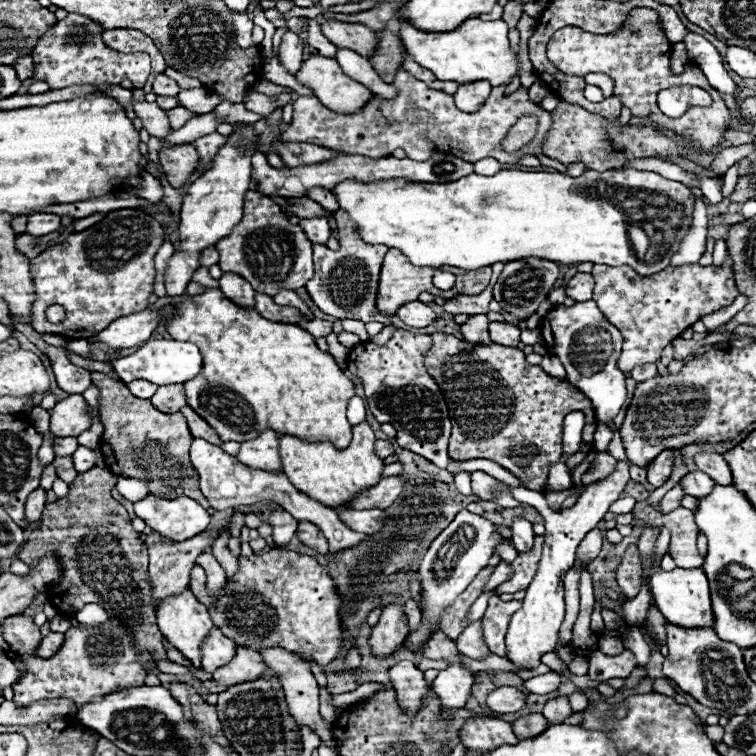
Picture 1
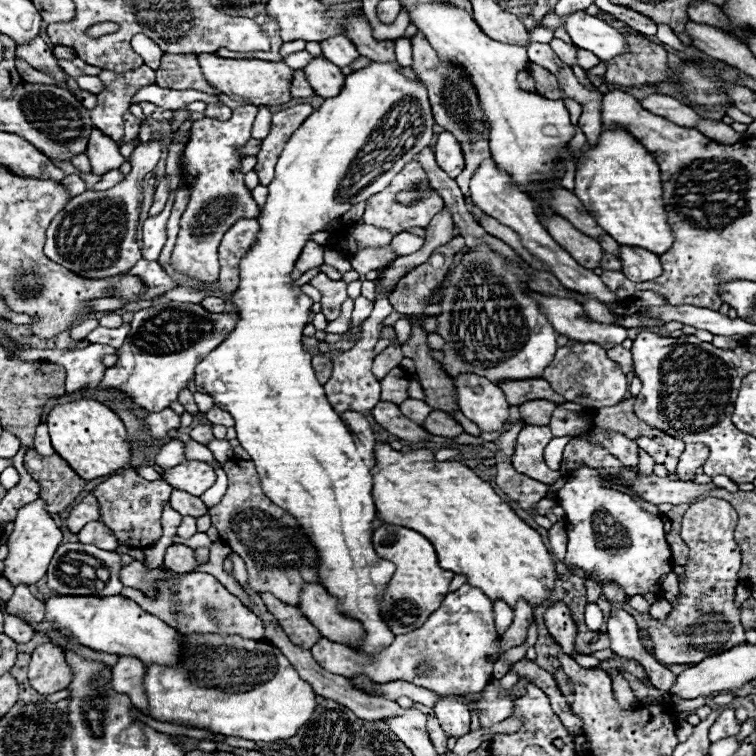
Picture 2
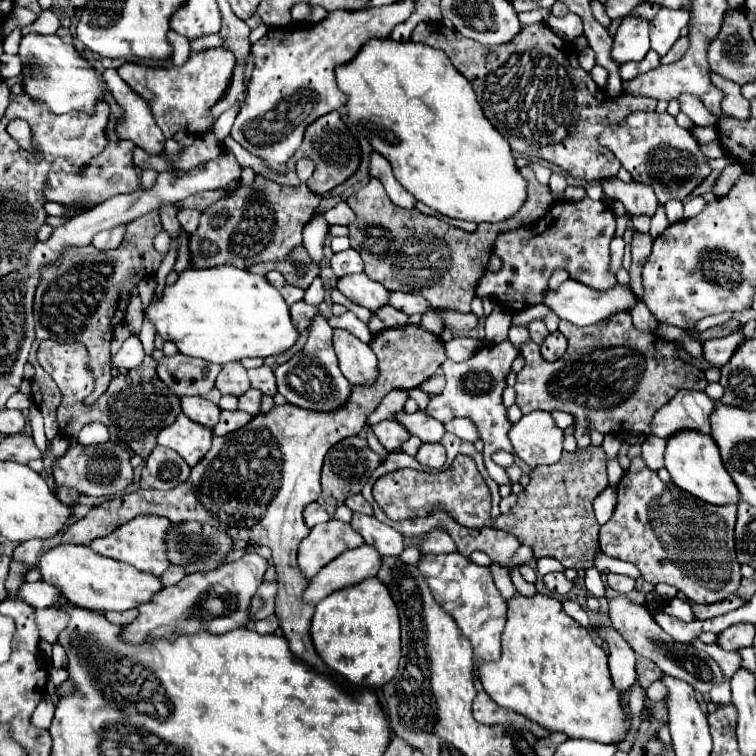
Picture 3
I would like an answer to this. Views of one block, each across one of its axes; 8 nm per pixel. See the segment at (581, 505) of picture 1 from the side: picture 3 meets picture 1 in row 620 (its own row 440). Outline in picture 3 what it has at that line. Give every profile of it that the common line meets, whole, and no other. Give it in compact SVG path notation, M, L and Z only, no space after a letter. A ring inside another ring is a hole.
M530 412L510 430L510 442L516 458L528 466L556 464L562 456L562 430L554 424L550 412Z

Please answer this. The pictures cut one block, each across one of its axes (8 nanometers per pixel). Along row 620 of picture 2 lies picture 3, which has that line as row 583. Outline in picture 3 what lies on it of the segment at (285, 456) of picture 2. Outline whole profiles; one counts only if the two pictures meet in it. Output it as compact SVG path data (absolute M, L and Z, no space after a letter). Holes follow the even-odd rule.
M378 578L338 590L316 604L312 640L328 668L344 676L352 686L378 690L390 682L400 662L400 620L388 588Z

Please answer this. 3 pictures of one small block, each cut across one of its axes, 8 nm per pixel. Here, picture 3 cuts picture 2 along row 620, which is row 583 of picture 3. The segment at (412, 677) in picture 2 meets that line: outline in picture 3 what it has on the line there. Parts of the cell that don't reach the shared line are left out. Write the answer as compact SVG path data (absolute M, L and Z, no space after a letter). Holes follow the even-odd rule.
M422 554L418 570L424 576L432 598L454 618L474 648L474 678L480 662L500 658L500 636L506 624L506 600L494 586L490 568L474 564L462 554Z

